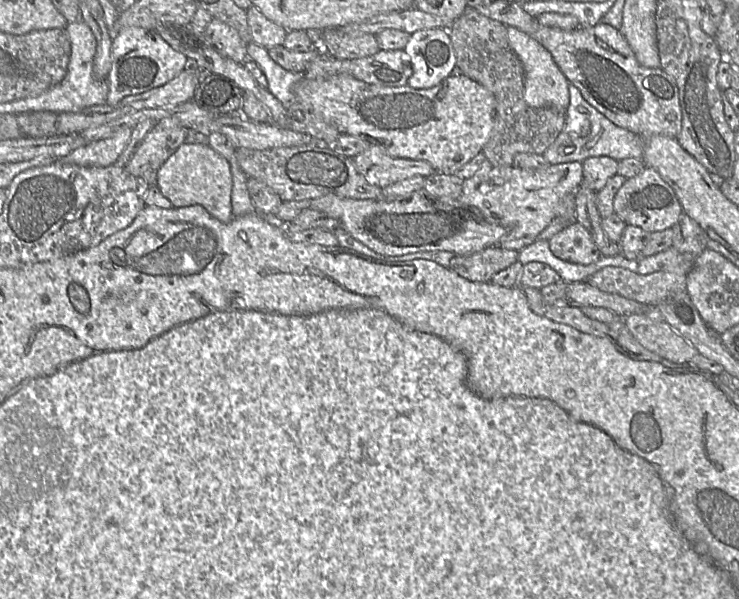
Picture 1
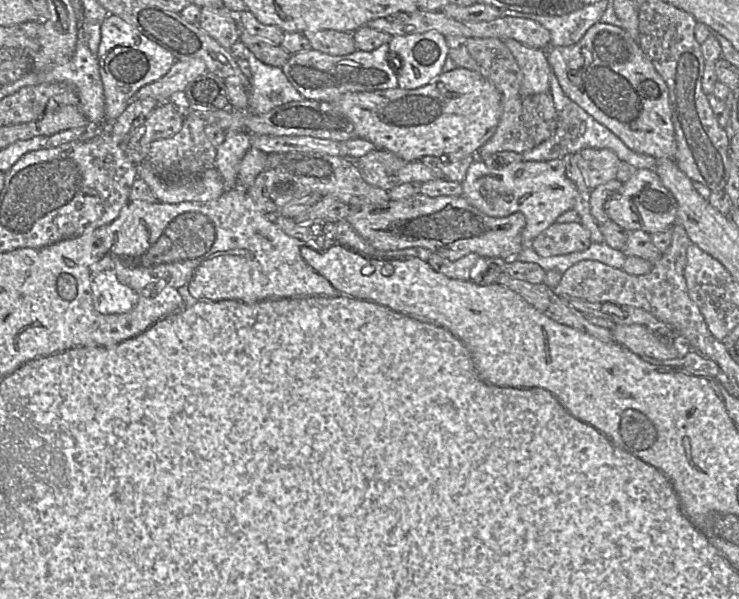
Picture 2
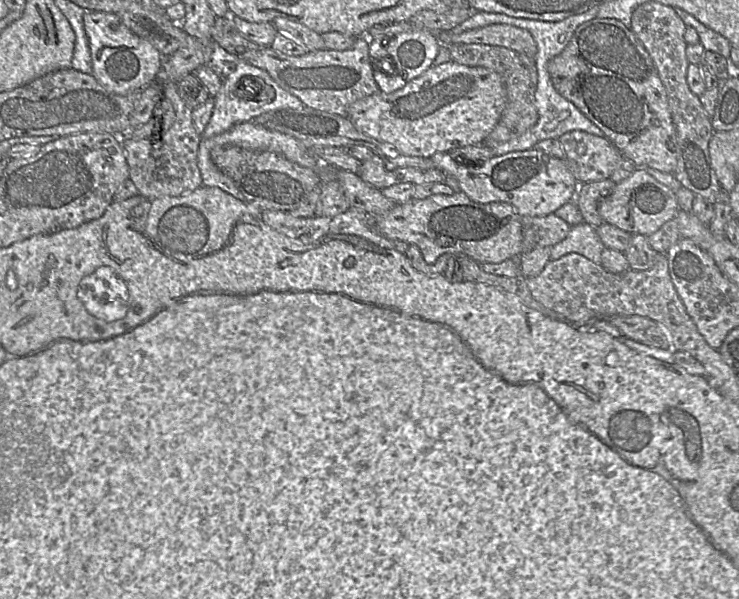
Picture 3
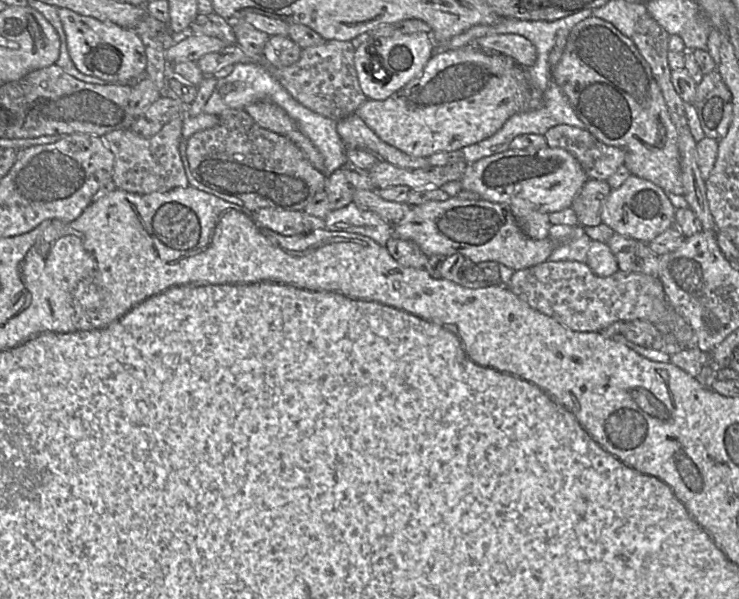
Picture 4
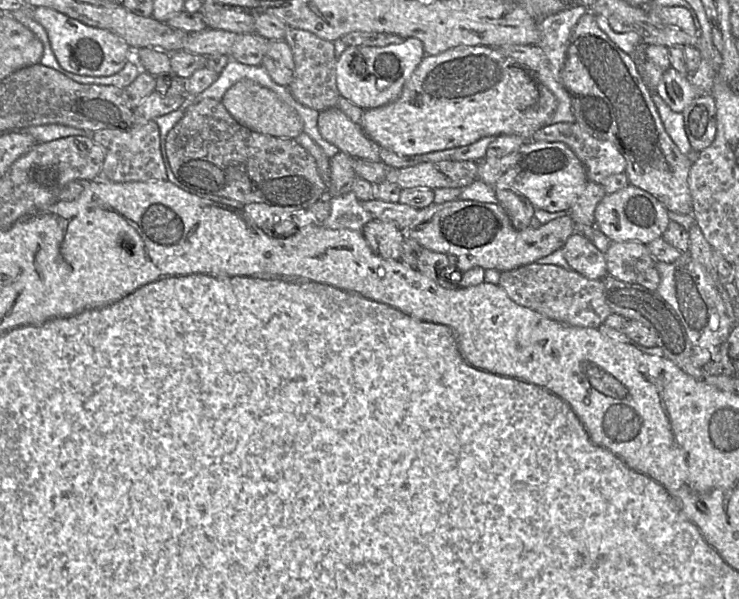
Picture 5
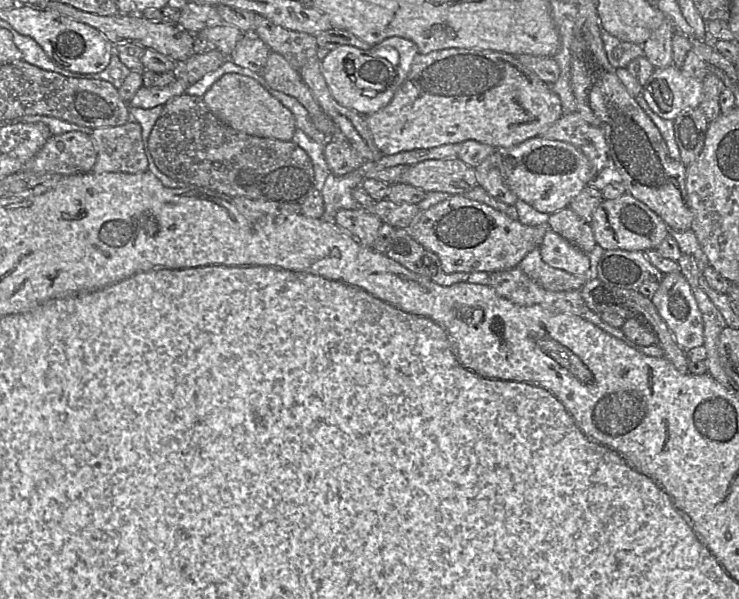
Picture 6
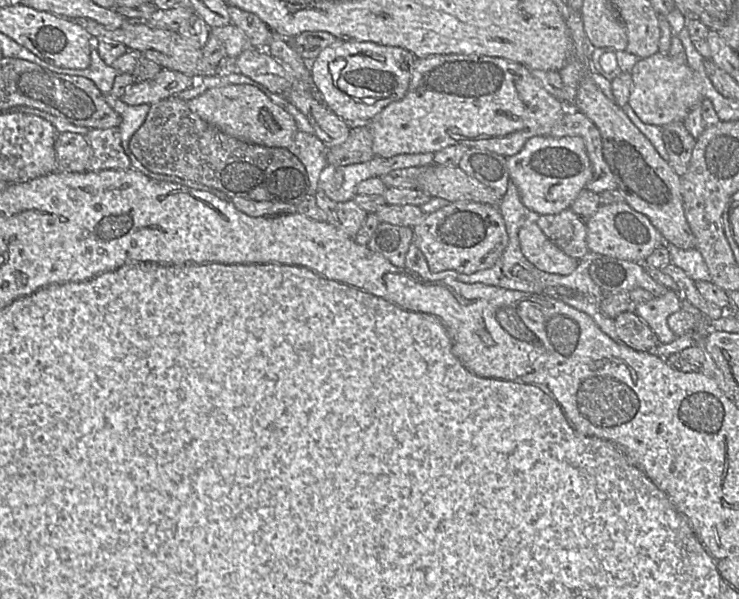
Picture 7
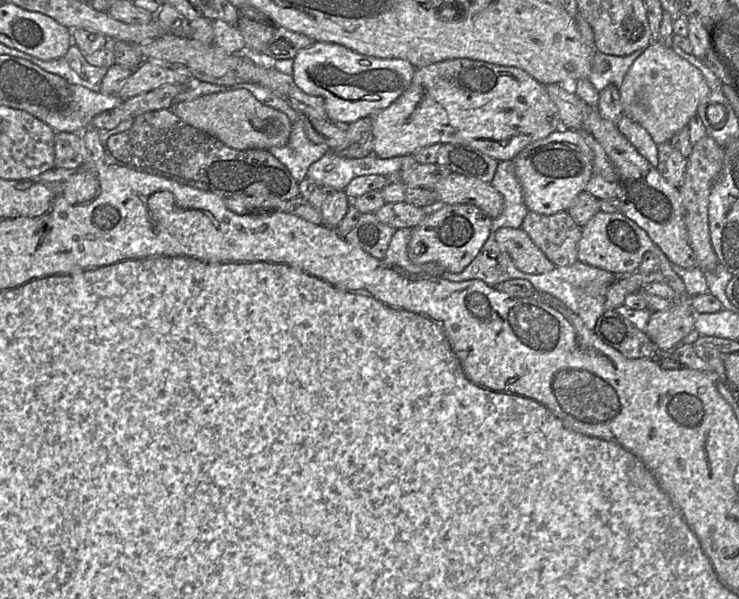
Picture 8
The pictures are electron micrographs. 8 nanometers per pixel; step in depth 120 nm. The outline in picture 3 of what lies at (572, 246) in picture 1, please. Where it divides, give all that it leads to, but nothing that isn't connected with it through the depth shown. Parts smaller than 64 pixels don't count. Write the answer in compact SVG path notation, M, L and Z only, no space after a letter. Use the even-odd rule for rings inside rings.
M554 213L546 216L521 217L523 251L552 247L568 235L571 226Z

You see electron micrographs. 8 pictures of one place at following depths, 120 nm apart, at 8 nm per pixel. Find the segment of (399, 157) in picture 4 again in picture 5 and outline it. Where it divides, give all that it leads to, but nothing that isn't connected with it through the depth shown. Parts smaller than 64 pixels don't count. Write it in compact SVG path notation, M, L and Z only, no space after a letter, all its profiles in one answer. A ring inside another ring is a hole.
M339 109L319 112L317 127L326 141L351 157L380 161L380 146L365 134L360 124L352 122Z

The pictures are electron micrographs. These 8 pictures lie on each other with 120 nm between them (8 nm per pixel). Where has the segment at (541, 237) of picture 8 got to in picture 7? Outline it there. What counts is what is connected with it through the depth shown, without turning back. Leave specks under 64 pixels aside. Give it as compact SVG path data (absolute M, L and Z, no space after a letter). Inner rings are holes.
M571 208L558 214L540 215L535 223L566 255L580 260L589 251L586 221L579 218Z

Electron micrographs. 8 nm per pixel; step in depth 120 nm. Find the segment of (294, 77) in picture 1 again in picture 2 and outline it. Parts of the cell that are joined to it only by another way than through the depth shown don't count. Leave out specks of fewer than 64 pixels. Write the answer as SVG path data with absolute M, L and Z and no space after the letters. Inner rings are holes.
M239 43L239 55L247 60L251 78L247 88L247 111L264 114L290 102L305 98L291 85L281 68L266 65Z

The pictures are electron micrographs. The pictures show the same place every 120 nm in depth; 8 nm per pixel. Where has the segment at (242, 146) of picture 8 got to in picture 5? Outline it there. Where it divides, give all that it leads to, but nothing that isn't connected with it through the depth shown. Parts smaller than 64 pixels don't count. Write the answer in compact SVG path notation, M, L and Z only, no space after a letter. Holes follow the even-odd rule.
M238 81L226 91L221 103L239 124L254 132L284 139L295 139L303 132L303 123L297 112L273 91L254 81Z

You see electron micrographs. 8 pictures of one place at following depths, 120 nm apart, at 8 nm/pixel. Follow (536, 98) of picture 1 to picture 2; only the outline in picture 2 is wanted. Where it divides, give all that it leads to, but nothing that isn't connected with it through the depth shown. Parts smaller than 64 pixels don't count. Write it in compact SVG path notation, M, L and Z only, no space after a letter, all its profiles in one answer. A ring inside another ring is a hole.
M514 39L503 40L521 71L520 95L527 97L550 92L552 68L546 50L530 48Z

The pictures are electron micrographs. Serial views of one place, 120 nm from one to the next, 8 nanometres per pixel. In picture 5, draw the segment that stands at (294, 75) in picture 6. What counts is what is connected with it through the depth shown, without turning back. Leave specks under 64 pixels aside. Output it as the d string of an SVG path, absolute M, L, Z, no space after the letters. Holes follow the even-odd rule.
M271 40L263 56L263 68L278 85L288 87L294 77L294 61L290 46L284 40Z

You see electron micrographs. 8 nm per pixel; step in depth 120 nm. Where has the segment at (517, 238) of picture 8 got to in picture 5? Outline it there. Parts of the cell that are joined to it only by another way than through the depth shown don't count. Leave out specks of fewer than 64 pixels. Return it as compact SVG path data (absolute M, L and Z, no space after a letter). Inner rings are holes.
M572 234L562 250L570 269L590 280L603 279L607 276L605 254L584 235Z

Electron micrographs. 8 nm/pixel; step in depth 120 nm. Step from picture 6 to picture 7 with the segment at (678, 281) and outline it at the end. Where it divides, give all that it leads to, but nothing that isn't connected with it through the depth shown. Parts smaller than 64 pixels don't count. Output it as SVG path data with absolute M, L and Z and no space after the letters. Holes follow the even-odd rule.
M669 290L650 301L633 306L632 311L640 317L655 333L659 343L668 344L678 338L667 324L668 317L681 309L681 302L676 291Z

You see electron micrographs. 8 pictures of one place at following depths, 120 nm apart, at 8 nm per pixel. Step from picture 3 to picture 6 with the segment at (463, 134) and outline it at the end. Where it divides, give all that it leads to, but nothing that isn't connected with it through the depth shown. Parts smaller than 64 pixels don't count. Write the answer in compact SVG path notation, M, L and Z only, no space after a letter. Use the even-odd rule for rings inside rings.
M449 48L433 51L428 54L418 53L413 60L407 77L396 91L392 100L378 112L366 116L365 120L375 146L384 155L389 156L414 149L425 149L446 144L462 143L467 140L475 140L493 146L496 149L506 149L516 146L529 138L538 136L541 131L552 125L562 115L562 106L558 95L553 92L549 84L539 79L533 72L519 62L515 56L492 50Z

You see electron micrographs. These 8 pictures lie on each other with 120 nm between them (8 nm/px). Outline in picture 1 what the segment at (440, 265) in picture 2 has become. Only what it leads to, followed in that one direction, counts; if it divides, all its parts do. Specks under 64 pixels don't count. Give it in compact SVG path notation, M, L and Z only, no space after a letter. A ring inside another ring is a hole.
M493 246L466 256L454 256L449 268L470 281L487 282L499 271L518 261L516 250Z

